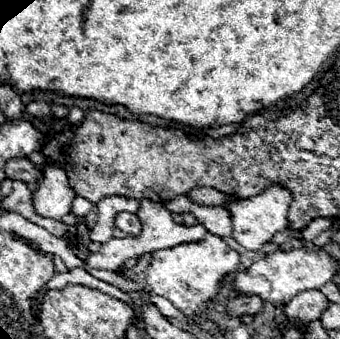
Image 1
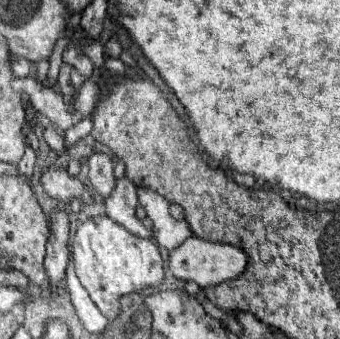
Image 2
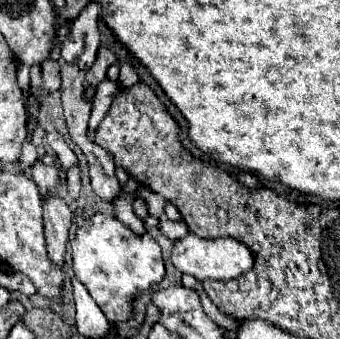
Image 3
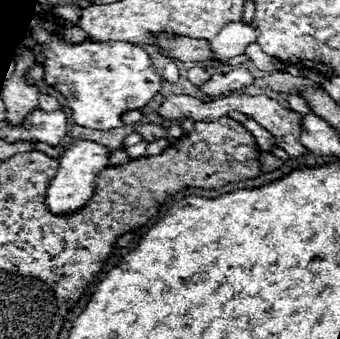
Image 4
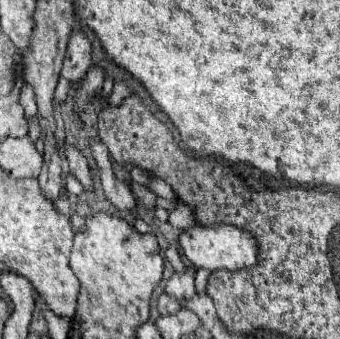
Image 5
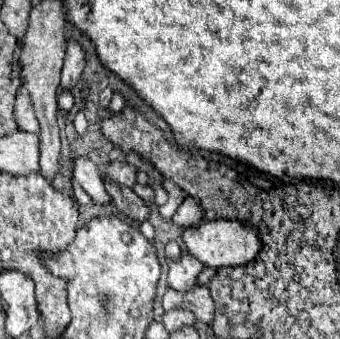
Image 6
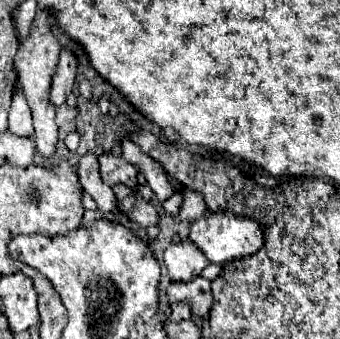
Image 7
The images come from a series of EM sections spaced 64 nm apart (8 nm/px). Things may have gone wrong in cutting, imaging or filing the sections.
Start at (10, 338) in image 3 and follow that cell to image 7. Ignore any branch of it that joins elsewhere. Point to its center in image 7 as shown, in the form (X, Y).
(19, 300)

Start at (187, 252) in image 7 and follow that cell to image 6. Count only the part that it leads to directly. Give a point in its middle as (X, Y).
(183, 272)

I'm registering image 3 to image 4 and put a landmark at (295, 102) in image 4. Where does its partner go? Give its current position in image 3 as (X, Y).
(57, 83)

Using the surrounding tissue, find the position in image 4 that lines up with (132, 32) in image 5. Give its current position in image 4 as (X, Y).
(311, 191)

